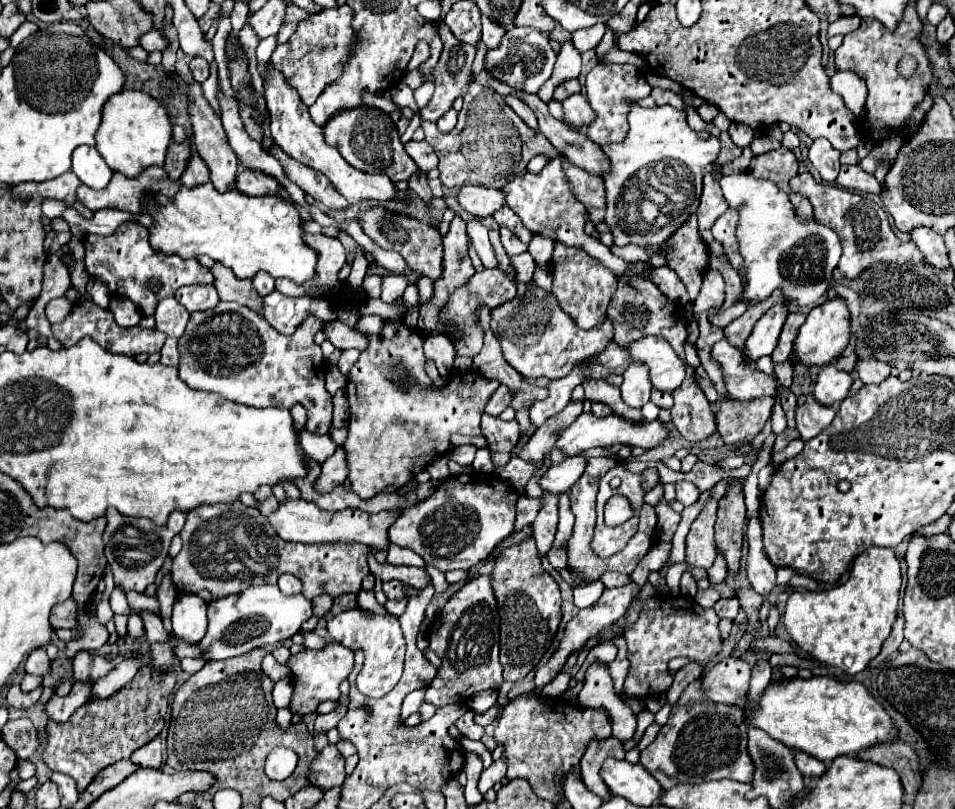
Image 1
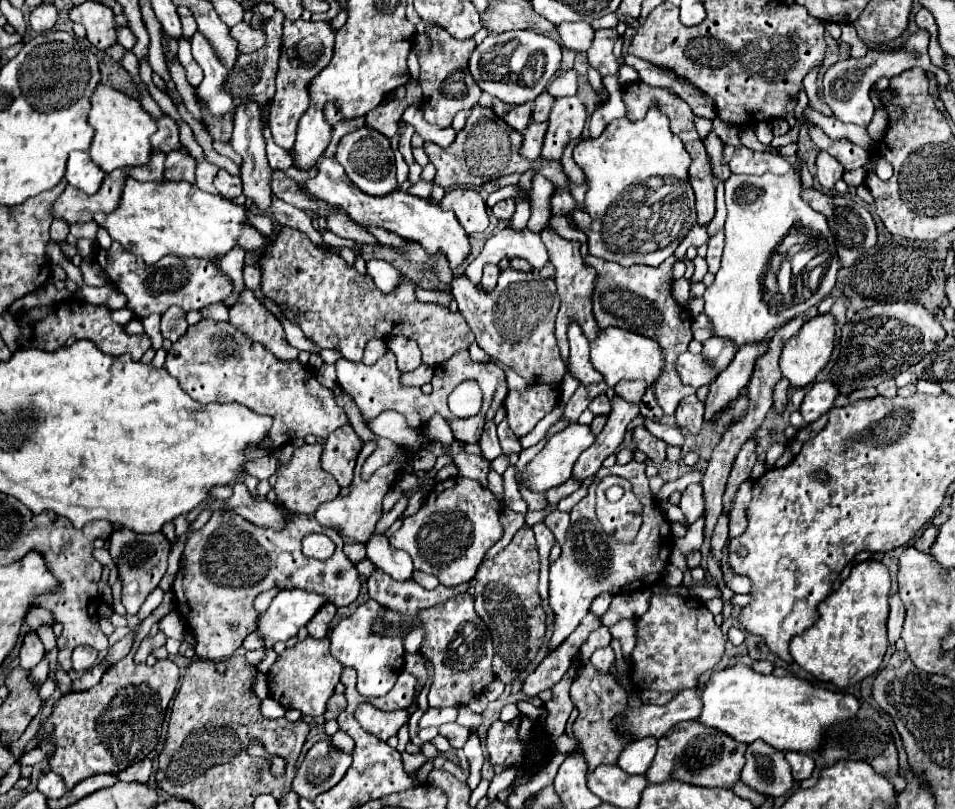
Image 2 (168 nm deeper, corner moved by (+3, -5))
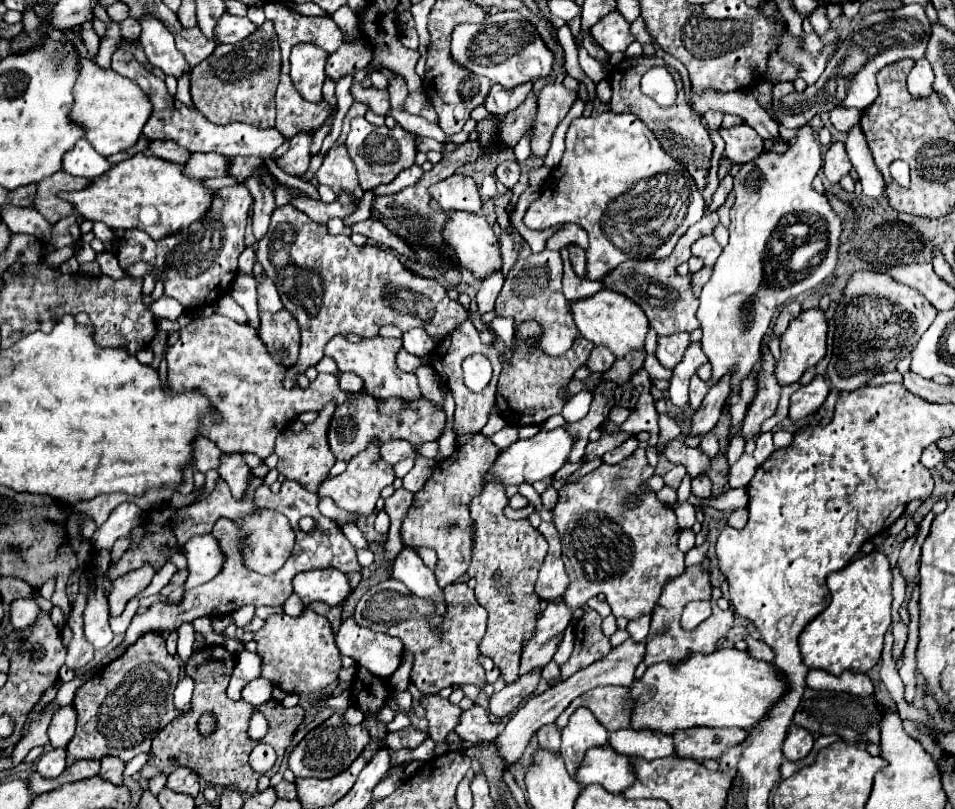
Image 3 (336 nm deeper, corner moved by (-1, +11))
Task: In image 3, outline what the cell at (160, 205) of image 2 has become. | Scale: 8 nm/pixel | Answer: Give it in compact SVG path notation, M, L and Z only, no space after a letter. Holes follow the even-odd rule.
M141 152L129 160L115 164L109 172L95 178L79 192L61 192L59 196L73 204L75 214L83 220L103 222L109 228L129 230L137 228L147 232L153 240L177 234L191 222L199 220L211 206L213 192L203 186L205 178L227 176L229 160L219 154L191 154L187 164L171 164L153 154ZM185 172L185 174L183 174ZM191 176L191 178L187 178ZM195 178L195 180L193 180Z

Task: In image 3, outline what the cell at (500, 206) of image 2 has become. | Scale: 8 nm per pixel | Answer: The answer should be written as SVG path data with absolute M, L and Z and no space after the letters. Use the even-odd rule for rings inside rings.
M501 162L495 170L495 178L505 186L513 188L519 180L519 164L517 162Z

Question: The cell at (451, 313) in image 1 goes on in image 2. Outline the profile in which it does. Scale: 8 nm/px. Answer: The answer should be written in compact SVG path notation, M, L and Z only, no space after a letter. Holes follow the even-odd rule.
M289 226L277 232L271 252L259 258L259 268L263 274L263 294L287 306L291 314L299 314L295 322L321 348L339 346L345 360L359 362L371 338L393 338L401 334L419 344L425 364L439 366L475 342L475 335L461 312L451 312L435 302L419 302L413 294L411 280L405 280L397 292L383 294L367 274L357 274L339 254L315 246L307 234Z

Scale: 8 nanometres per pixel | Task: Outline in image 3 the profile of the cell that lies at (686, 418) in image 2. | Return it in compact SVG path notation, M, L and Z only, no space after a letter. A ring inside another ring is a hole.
M691 376L691 388L689 388L689 402L691 402L691 408L693 410L697 410L699 408L699 404L701 404L701 400L705 398L705 394L707 394L707 390L709 390L709 386L707 386L707 382L703 382L699 376Z

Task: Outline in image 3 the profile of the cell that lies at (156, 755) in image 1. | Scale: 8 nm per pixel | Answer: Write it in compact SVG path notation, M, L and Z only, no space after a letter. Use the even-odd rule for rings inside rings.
M105 756L101 760L99 776L105 780L111 780L113 784L121 784L123 782L123 768L125 768L125 762L115 760L115 756Z

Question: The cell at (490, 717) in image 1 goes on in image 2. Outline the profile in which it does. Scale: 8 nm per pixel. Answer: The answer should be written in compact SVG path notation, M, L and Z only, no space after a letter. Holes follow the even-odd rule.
M467 706L459 708L457 724L465 726L465 728L479 728L479 726L481 726L481 722L483 722L483 716L481 716L481 714L473 712L473 710L471 710L471 708L467 708Z

